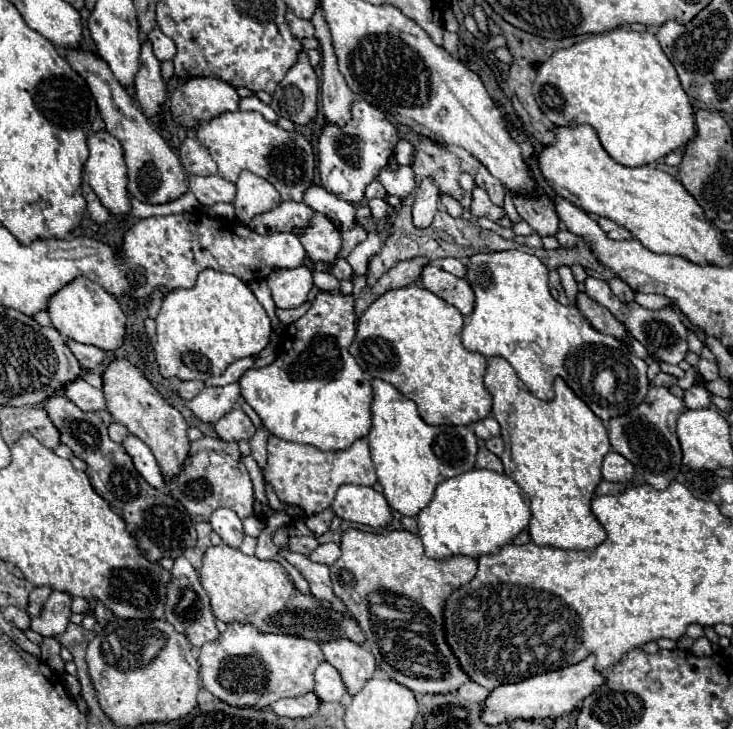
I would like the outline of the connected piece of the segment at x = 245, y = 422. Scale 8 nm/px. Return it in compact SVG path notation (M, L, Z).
M237 406L233 410L229 410L217 424L215 424L215 432L219 434L219 438L231 442L239 442L239 440L249 440L255 434L255 426L249 420L249 416Z

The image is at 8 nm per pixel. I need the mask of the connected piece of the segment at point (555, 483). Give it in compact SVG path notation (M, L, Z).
M493 356L487 366L485 386L493 394L493 416L501 424L501 436L505 438L505 452L501 462L505 466L505 474L511 476L529 496L531 500L531 522L529 534L537 546L553 546L553 548L575 548L587 550L599 546L607 534L597 518L591 514L591 498L595 496L595 486L601 482L601 462L603 456L611 450L607 430L603 422L591 412L591 408L557 376L553 382L555 396L551 400L541 400L521 382L515 374L513 366L501 358Z

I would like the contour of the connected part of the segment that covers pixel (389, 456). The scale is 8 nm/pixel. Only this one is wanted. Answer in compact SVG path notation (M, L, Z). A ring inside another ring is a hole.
M371 380L373 402L371 402L371 430L369 450L377 470L383 496L389 506L405 516L417 516L421 508L429 504L433 492L441 480L457 476L475 466L477 438L469 426L431 426L427 424L411 398L403 396L393 384L385 380Z

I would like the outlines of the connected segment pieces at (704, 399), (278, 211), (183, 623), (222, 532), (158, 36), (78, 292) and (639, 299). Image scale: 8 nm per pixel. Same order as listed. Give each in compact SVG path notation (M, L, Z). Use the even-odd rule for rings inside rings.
M693 386L689 390L685 390L685 396L683 396L687 408L691 410L701 410L701 408L711 408L711 398L709 398L709 392L705 388L699 388L699 386Z
M281 202L277 208L255 216L249 226L257 234L271 234L271 232L291 232L293 228L303 228L309 224L313 210L303 202Z
M183 556L177 558L175 566L171 568L171 580L169 580L167 596L165 596L165 620L171 622L177 632L187 634L195 648L203 646L205 642L217 640L217 636L219 636L219 630L215 628L215 616L213 616L211 606L209 606L209 596L201 588L199 574L189 564L189 560Z
M229 508L215 510L209 524L213 526L213 530L221 536L221 540L227 546L231 546L231 548L241 546L245 532L243 532L243 526L241 526L241 518L233 510L229 510Z
M155 28L155 30L151 30L151 32L147 34L147 42L153 46L153 54L155 54L161 62L173 60L177 48L175 48L173 40L169 40L159 28Z
M77 276L73 282L65 284L57 294L53 294L47 302L47 312L51 316L53 326L65 336L83 344L97 346L101 350L115 350L123 344L125 338L125 314L117 300L101 288L97 282Z
M635 292L635 302L643 308L649 308L649 310L659 310L659 308L665 308L669 304L669 300L665 296L643 294L643 292Z

